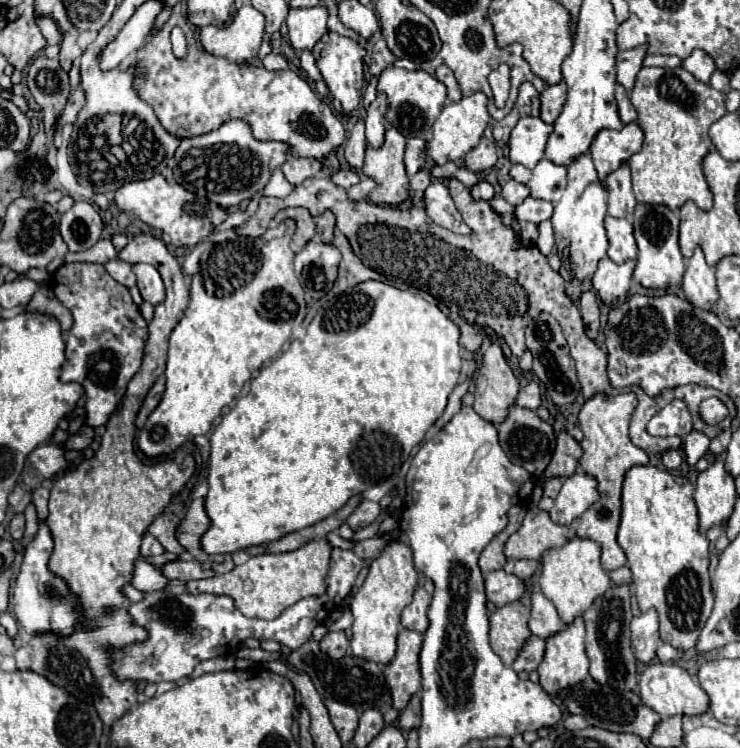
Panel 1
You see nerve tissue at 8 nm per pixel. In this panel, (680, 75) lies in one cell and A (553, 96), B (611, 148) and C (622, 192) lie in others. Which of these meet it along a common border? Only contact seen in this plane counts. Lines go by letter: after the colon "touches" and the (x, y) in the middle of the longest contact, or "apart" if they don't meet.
A: apart
B: touches (642, 140)
C: touches (631, 182)

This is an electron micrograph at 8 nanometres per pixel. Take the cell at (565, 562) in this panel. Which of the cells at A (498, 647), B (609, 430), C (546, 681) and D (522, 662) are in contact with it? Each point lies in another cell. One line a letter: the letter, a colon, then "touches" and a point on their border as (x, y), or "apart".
A: apart
B: touches (600, 549)
C: touches (574, 620)
D: apart

